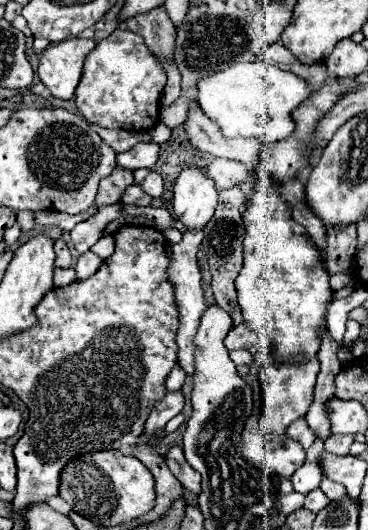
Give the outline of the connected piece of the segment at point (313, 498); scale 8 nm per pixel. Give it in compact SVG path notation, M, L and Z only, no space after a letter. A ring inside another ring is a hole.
M316 488L314 492L310 492L310 494L306 494L306 508L308 510L312 510L312 512L320 512L322 508L326 508L330 504L330 500Z

